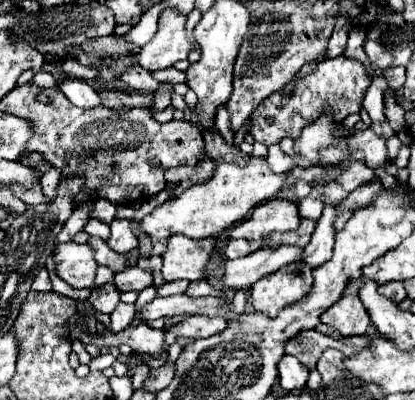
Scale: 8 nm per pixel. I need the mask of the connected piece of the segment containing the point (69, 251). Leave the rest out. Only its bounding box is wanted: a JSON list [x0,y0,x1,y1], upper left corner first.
[56,242,98,288]

